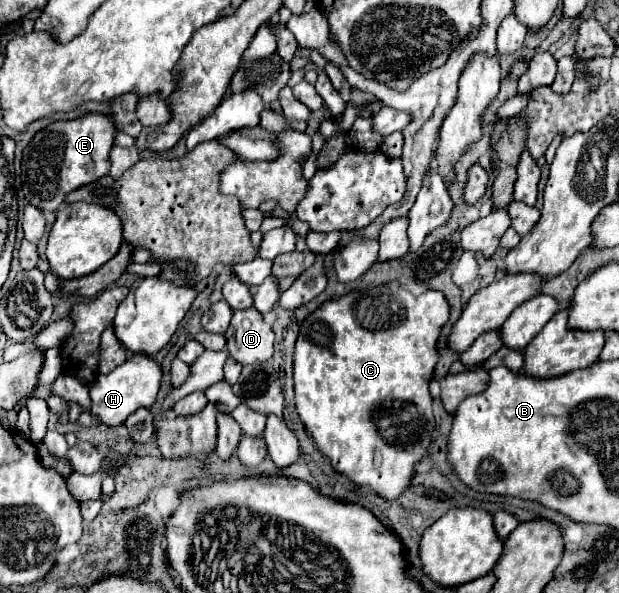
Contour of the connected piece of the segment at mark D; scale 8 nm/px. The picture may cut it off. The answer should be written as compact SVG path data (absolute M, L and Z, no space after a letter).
M254 307L234 311L232 323L226 331L226 341L228 355L240 361L242 365L270 361L274 353L272 327L262 319L262 315Z

